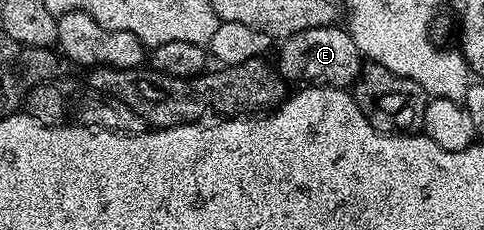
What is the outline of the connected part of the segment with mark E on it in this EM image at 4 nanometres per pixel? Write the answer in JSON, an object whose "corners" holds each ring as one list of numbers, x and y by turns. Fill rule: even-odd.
{"corners":[[339,25,314,27,288,35,280,42,279,74,288,82,301,81,340,89,352,86,362,76,363,56,346,28]]}

